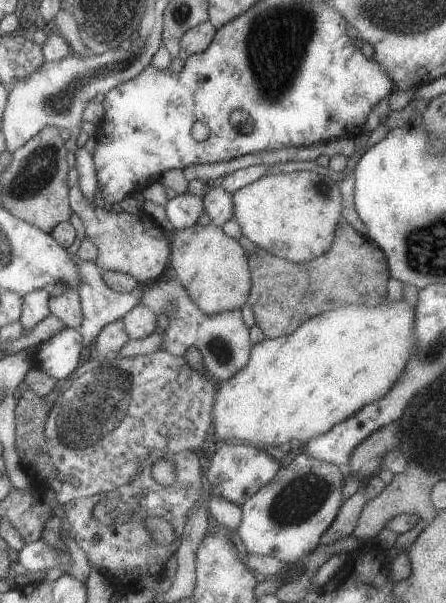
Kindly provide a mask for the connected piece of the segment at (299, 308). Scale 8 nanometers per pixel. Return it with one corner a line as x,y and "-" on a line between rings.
345,220
338,223
330,250
308,262
295,263
258,249
248,255
251,289
247,298
265,338
292,334
309,318
324,311
355,304
380,306
386,296
389,272
383,252
366,235
354,230

